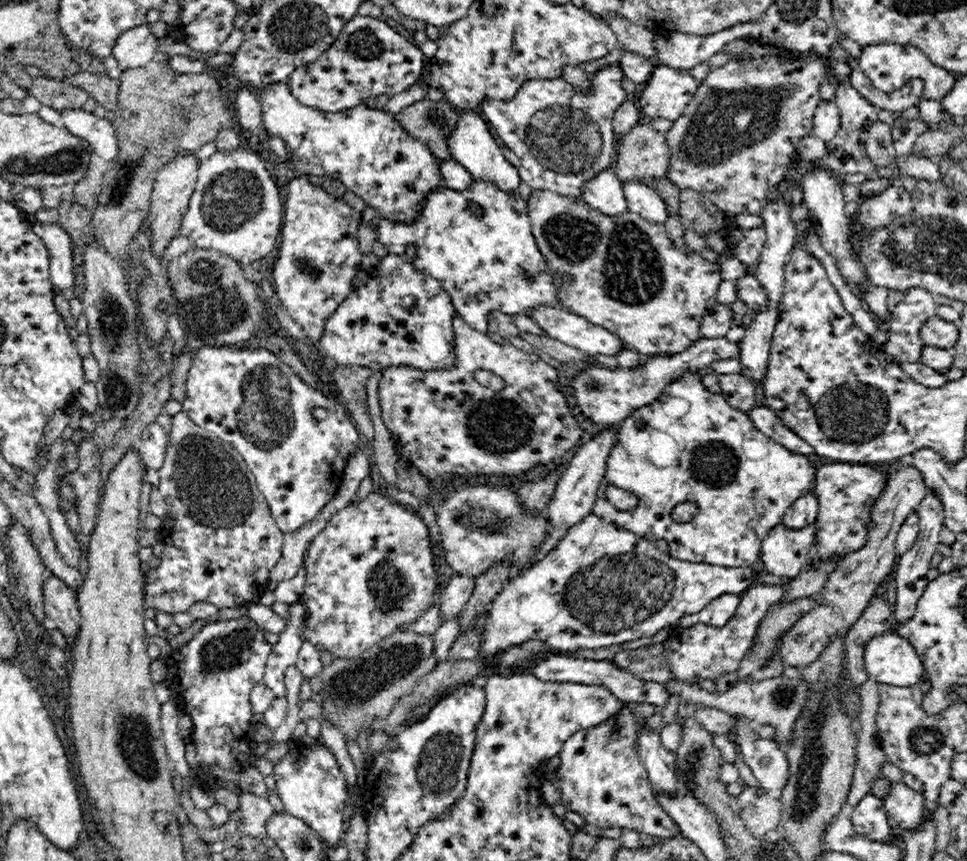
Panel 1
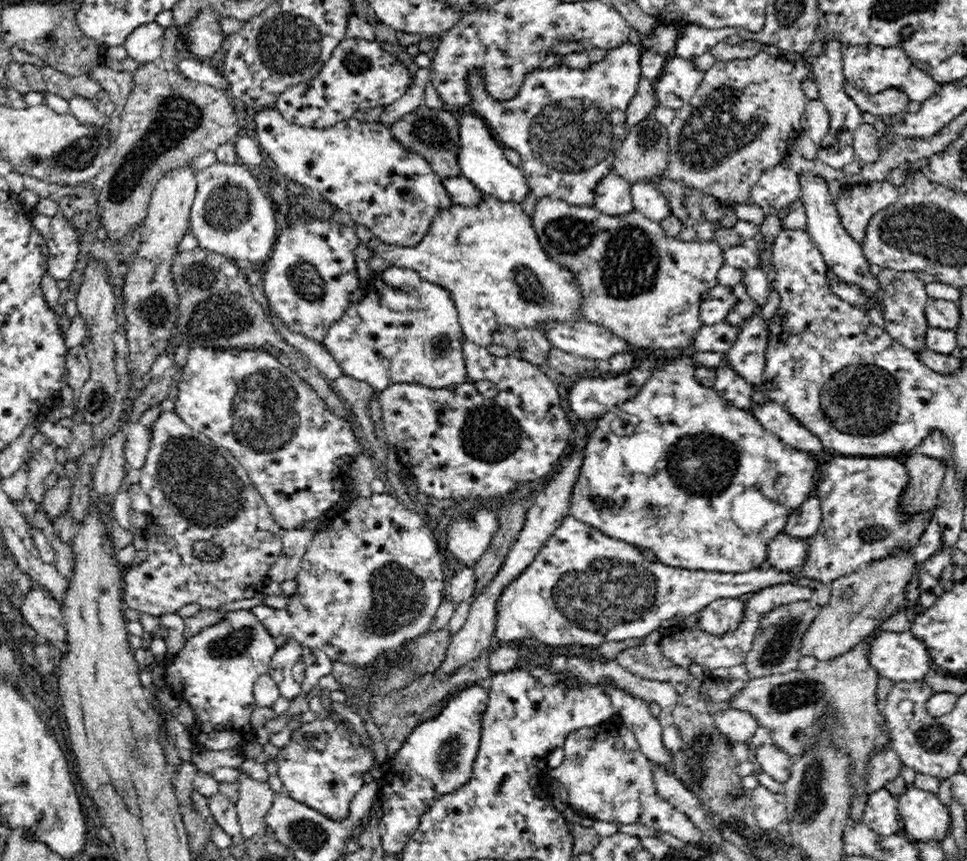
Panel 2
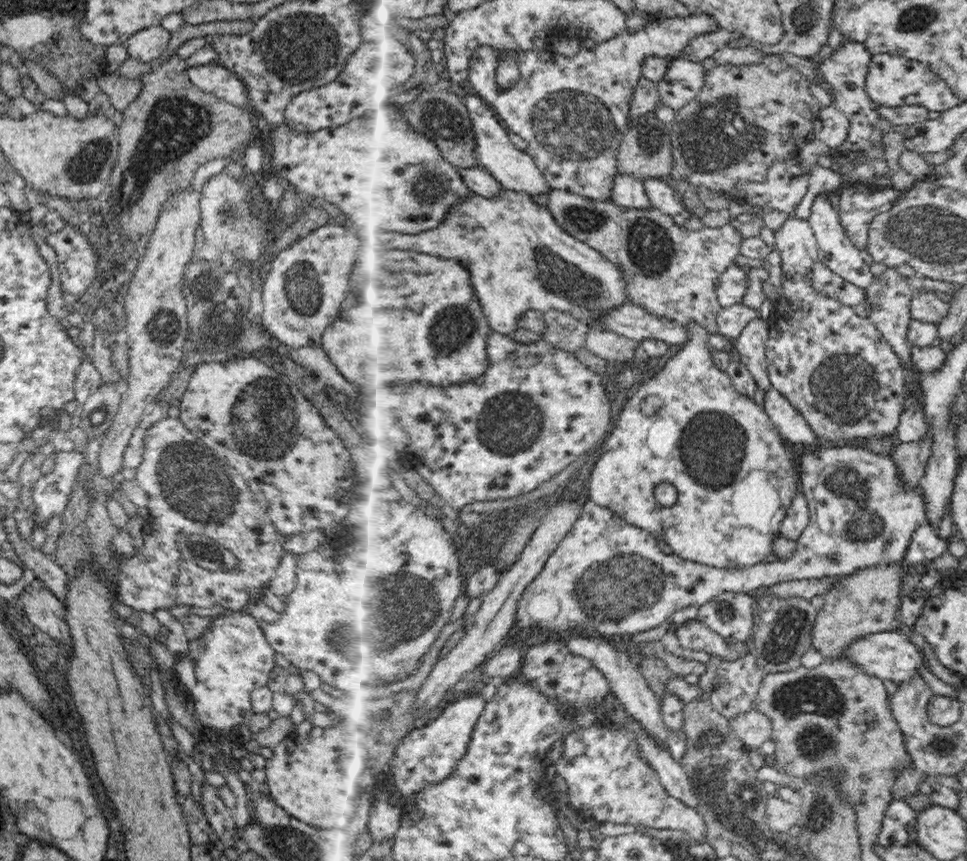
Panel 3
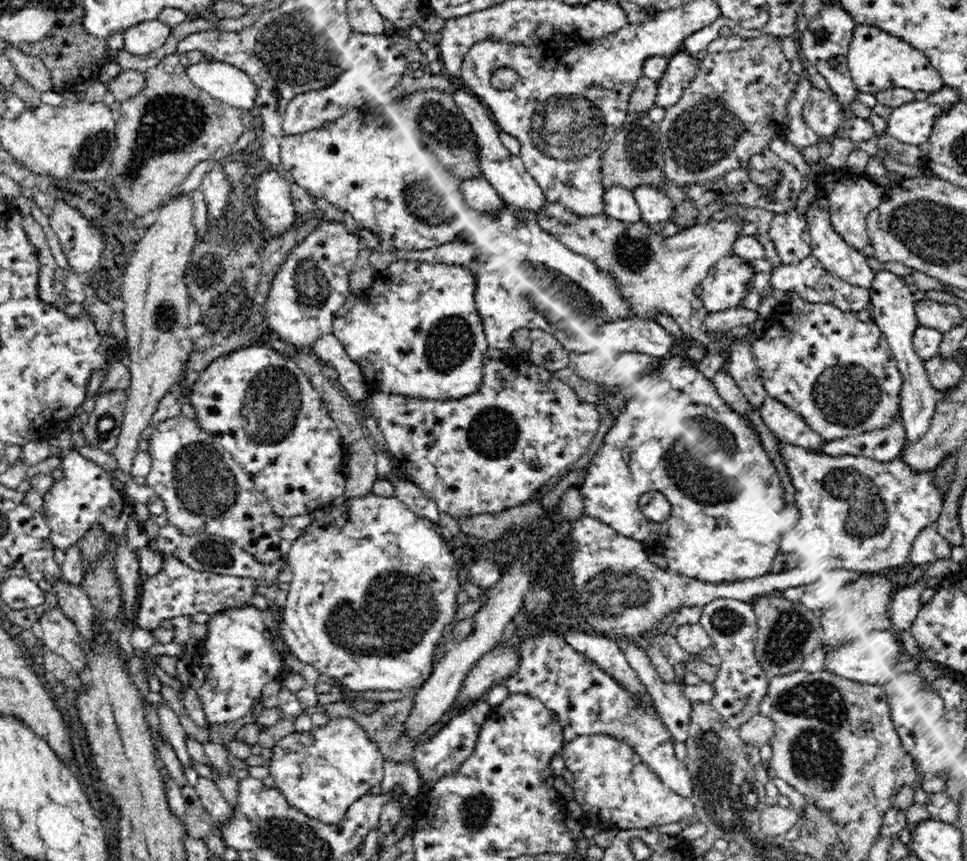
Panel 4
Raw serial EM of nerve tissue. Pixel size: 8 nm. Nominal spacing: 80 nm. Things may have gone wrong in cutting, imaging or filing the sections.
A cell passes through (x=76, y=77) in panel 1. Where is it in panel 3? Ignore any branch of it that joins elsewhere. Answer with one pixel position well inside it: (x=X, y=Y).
(x=122, y=92)

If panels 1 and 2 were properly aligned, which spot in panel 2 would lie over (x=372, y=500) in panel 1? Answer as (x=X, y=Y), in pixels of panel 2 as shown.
(x=378, y=507)

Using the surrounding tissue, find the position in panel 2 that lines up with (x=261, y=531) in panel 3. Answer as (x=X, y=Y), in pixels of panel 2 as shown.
(x=260, y=519)

